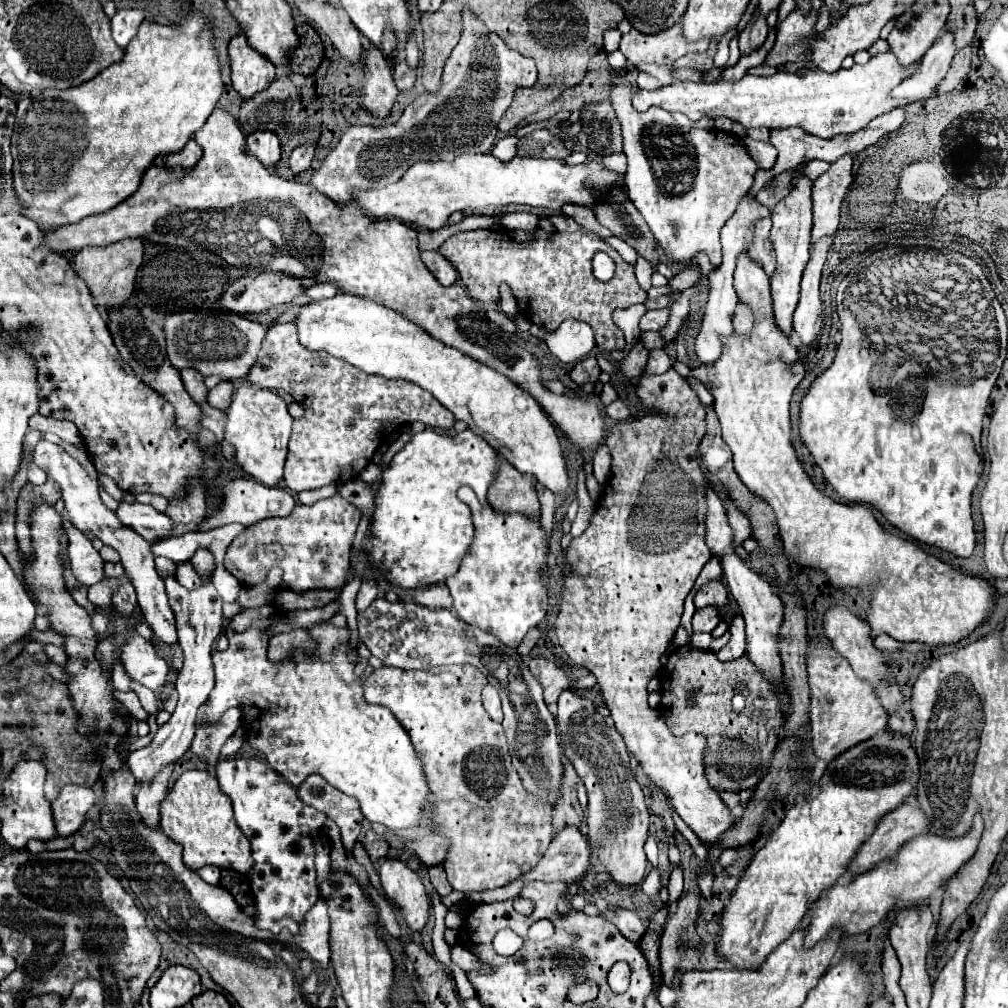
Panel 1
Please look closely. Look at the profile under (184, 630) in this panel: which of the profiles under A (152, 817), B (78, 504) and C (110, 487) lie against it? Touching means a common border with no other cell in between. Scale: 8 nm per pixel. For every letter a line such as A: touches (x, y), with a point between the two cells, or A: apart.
A: touches (157, 772)
B: touches (175, 627)
C: apart

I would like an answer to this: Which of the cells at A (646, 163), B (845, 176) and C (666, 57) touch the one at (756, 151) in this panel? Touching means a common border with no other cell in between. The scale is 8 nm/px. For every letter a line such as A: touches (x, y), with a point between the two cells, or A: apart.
A: touches (749, 154)
B: apart
C: apart

